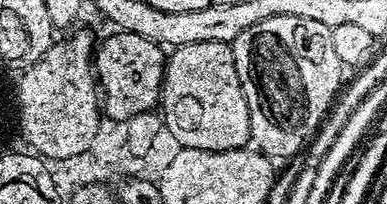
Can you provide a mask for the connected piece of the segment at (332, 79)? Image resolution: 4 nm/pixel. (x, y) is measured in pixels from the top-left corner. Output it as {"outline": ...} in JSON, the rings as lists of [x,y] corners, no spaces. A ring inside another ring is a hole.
{"outline":[[[273,16],[248,26],[234,40],[236,74],[248,102],[250,138],[263,156],[299,155],[327,119],[344,84],[344,69],[332,46],[330,30],[331,25],[316,22],[316,18]]]}

